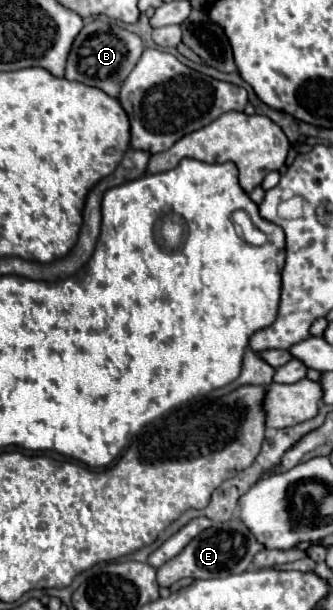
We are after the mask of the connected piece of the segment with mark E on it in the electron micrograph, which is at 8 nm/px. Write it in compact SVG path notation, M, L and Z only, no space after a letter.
M241 520L215 522L211 528L195 536L175 558L157 568L157 582L159 586L171 586L181 578L221 578L241 574L251 568L255 554L261 550L265 550L265 546L249 534L249 528Z

